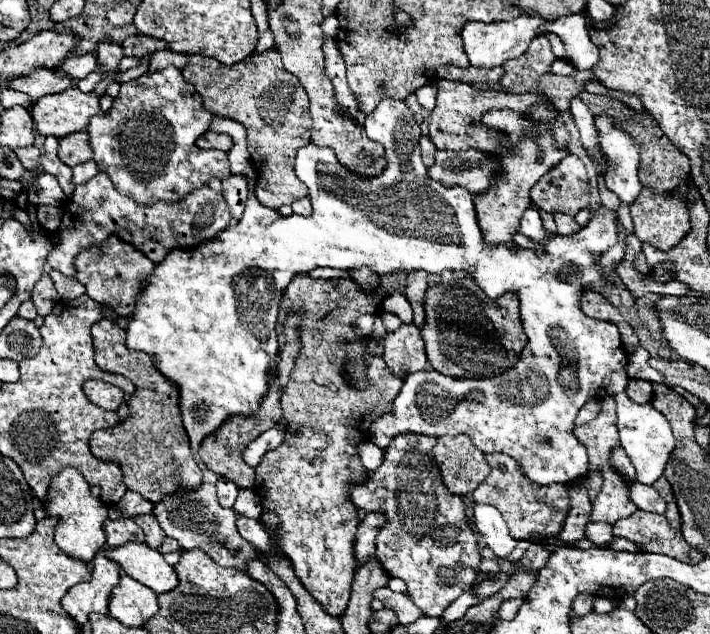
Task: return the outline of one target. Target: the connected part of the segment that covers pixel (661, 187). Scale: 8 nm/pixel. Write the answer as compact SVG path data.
M580 93L580 99L588 105L588 109L594 115L612 115L616 117L618 125L636 141L638 149L640 149L640 167L638 167L638 175L640 175L640 183L644 187L648 187L654 193L668 193L674 191L678 187L678 183L686 177L686 173L690 171L690 163L686 159L686 155L682 155L672 143L670 139L666 139L666 135L660 131L658 121L652 119L652 115L648 115L648 111L632 111L630 107L626 107L622 101L610 99L606 95L590 95L590 93Z

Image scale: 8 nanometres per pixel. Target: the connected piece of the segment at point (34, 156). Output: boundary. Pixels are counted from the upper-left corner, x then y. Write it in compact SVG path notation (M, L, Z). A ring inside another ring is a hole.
M32 145L32 147L24 147L24 149L14 149L14 153L16 153L16 157L20 159L20 163L28 169L28 171L32 171L34 167L36 167L36 161L38 161L38 157L40 157L40 151Z

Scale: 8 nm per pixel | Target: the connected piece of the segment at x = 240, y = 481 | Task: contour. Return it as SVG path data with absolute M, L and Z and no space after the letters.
M274 371L274 379L270 379L270 391L266 395L266 399L262 401L262 407L258 409L258 415L252 417L240 417L234 415L234 419L228 419L222 427L218 427L218 431L214 431L214 435L208 435L198 449L198 455L202 459L202 463L214 471L220 477L230 479L232 483L236 483L240 489L250 489L254 487L254 469L248 467L242 459L242 451L246 449L248 443L252 443L258 435L262 435L266 429L272 429L280 417L282 417L282 405L280 405L280 397L282 397L282 385L276 383L276 375L278 371Z

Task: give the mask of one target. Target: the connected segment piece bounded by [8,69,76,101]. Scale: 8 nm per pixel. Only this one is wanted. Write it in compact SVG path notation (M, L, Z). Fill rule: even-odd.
M38 69L32 75L24 75L24 77L12 79L8 83L10 89L28 95L30 101L36 101L36 99L50 95L50 93L60 93L72 85L76 85L76 81L66 79L66 77L58 79L56 71L50 71L50 69Z

